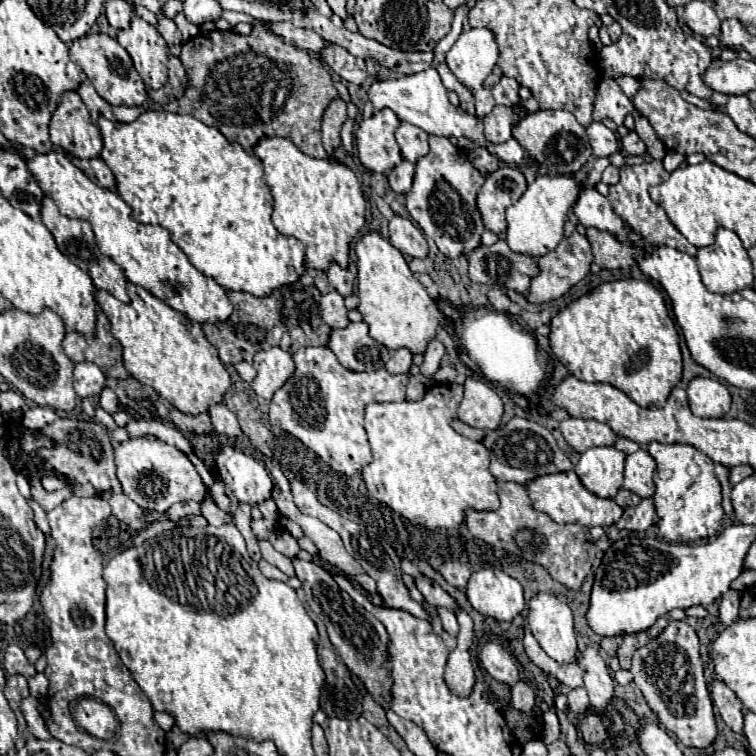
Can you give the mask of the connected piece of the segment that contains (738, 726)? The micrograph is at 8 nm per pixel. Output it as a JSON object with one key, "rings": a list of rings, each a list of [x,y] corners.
{"rings":[[[714,681],[712,683],[712,701],[718,707],[724,723],[734,733],[742,733],[744,731],[744,707],[738,701],[736,693],[730,691],[722,681]]]}

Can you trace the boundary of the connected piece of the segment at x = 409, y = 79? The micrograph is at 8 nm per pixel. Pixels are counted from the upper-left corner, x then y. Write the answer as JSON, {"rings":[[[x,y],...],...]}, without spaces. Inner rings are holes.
{"rings":[[[434,67],[416,73],[416,75],[406,75],[406,77],[398,77],[398,79],[390,79],[390,81],[374,81],[370,85],[370,101],[374,105],[374,109],[386,109],[390,107],[402,121],[416,125],[420,129],[424,129],[430,135],[442,135],[442,137],[468,137],[472,139],[476,145],[486,147],[492,155],[496,155],[498,159],[502,159],[508,165],[524,165],[524,163],[534,163],[530,157],[526,157],[526,151],[518,145],[518,141],[510,139],[502,145],[490,145],[484,137],[482,137],[482,121],[478,121],[476,117],[468,115],[462,107],[454,107],[448,101],[448,93],[440,81],[440,75]]]}

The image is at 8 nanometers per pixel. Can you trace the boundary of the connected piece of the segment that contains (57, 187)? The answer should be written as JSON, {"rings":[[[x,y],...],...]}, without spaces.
{"rings":[[[54,149],[44,155],[34,155],[26,161],[28,171],[40,185],[40,189],[54,199],[60,213],[70,219],[88,221],[94,229],[98,247],[102,255],[110,257],[120,265],[126,279],[134,285],[144,287],[154,297],[170,305],[172,309],[190,317],[190,321],[220,321],[230,317],[232,305],[214,279],[202,275],[188,257],[170,241],[170,233],[160,225],[144,225],[132,219],[132,209],[122,201],[122,197],[110,189],[102,189],[92,183],[64,151]]]}

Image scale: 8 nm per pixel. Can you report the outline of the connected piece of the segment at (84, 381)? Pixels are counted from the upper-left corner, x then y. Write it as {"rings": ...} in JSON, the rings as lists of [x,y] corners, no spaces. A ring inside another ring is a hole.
{"rings":[[[76,363],[74,367],[74,391],[78,397],[100,395],[106,387],[106,375],[94,363]]]}

